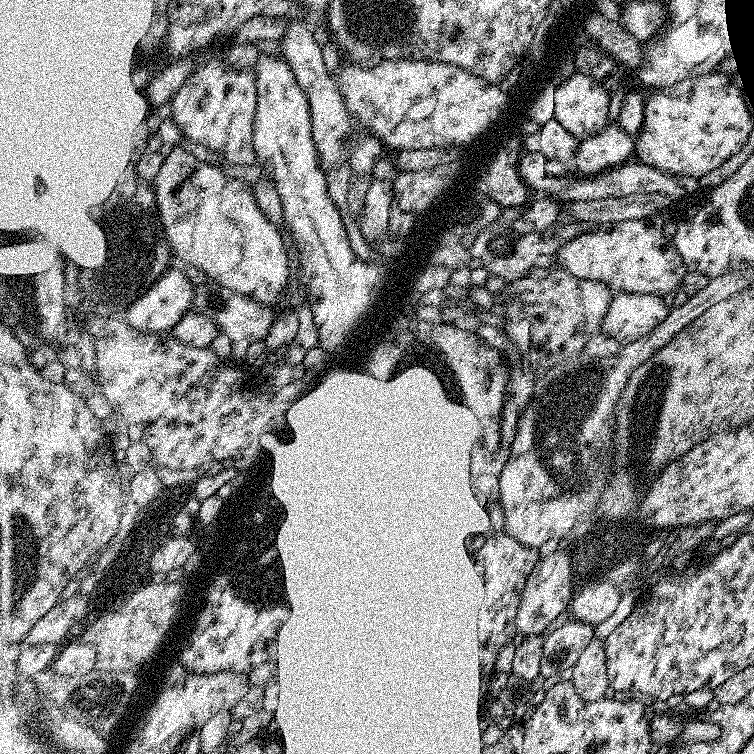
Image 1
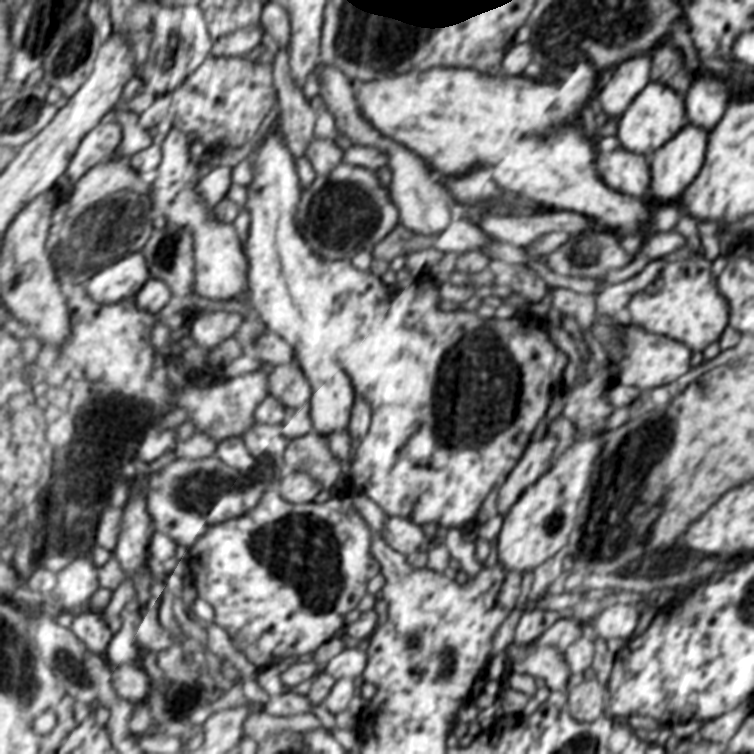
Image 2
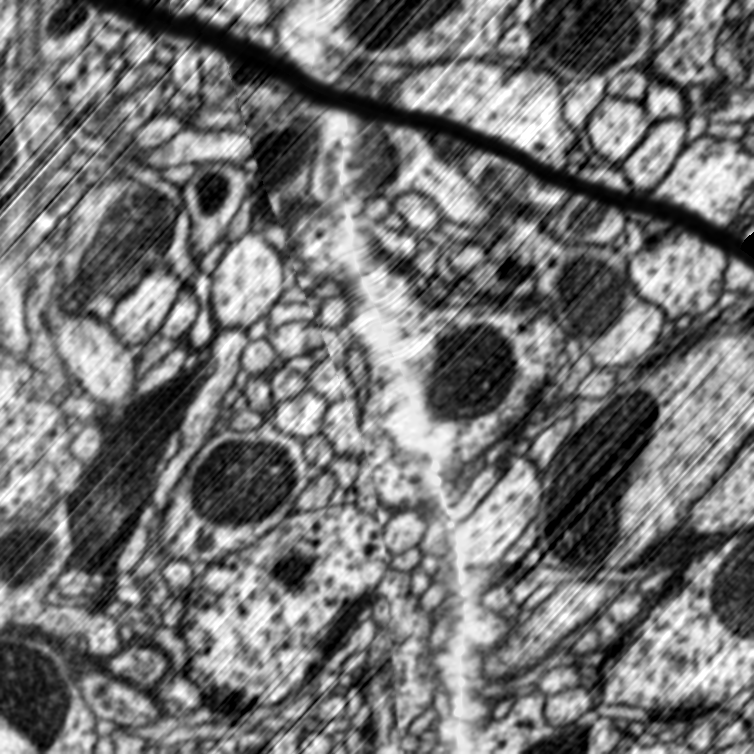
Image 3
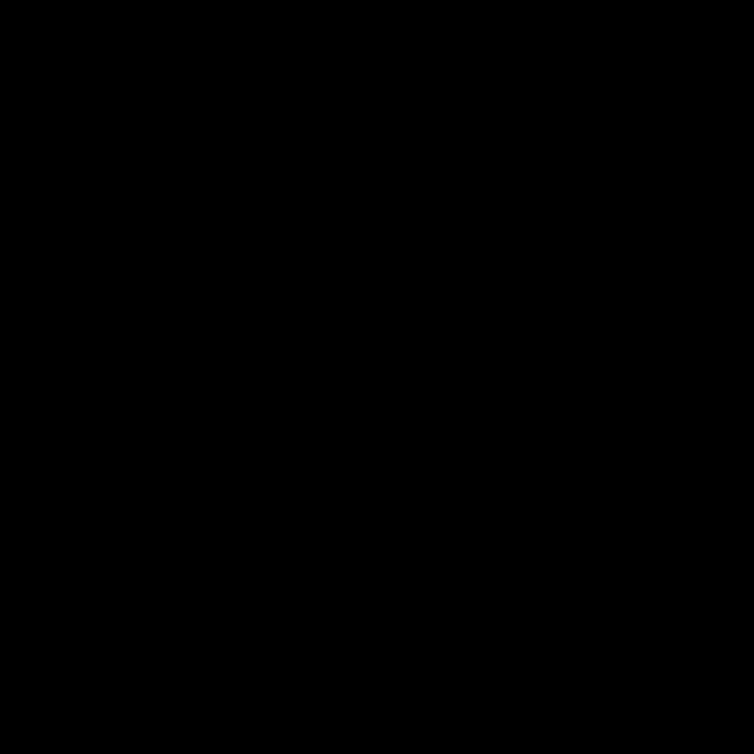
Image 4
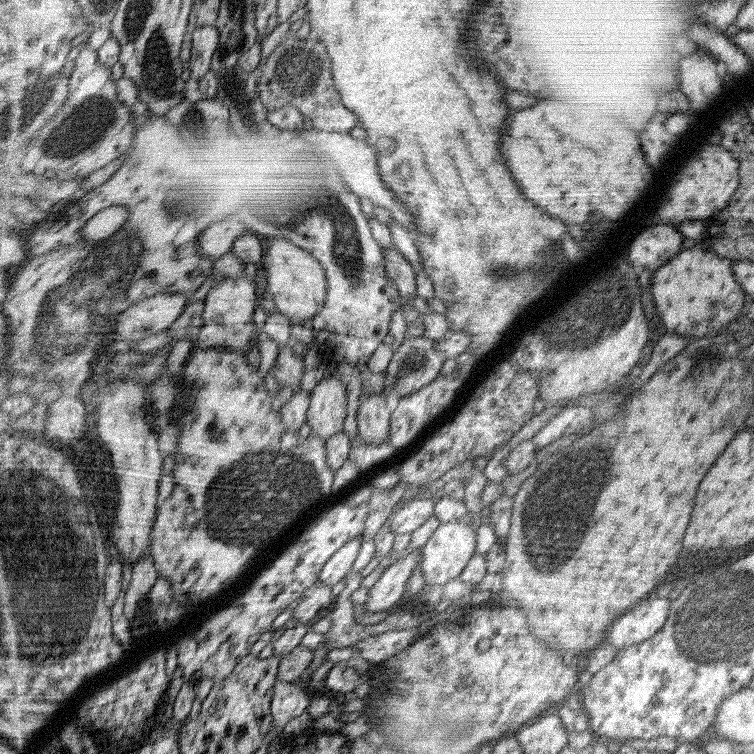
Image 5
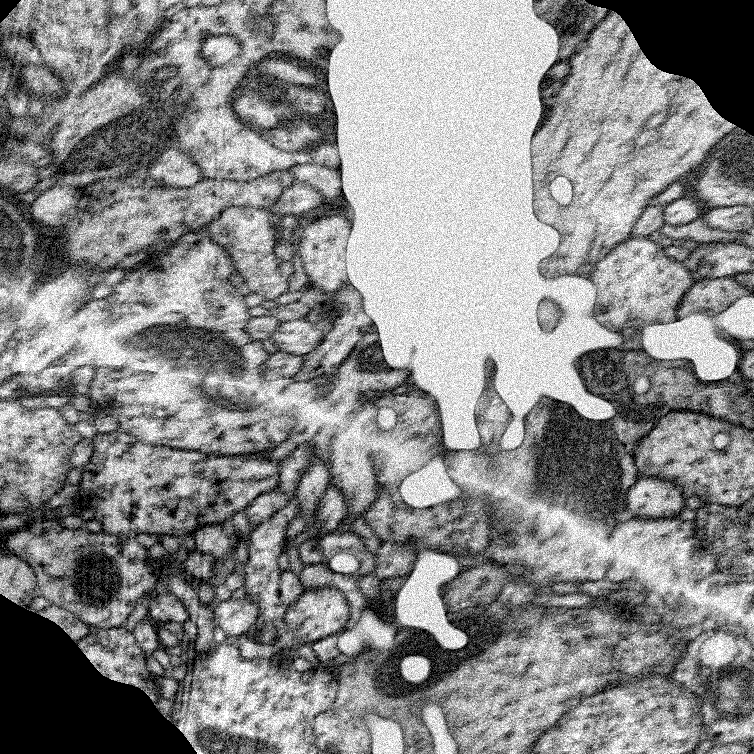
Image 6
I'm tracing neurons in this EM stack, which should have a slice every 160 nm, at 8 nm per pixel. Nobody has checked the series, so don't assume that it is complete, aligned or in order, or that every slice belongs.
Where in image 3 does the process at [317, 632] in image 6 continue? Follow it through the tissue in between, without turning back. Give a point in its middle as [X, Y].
[505, 514]

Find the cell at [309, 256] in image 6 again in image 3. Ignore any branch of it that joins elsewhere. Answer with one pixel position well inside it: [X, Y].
[248, 282]

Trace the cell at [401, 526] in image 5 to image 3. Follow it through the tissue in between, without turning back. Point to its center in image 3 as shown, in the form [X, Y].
[404, 533]

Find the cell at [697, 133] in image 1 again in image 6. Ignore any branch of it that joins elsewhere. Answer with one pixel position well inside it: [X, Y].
[720, 464]

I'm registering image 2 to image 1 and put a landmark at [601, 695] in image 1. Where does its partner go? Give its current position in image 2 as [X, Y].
[595, 713]

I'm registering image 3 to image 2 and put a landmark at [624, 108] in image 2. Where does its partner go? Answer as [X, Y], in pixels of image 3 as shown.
[586, 129]

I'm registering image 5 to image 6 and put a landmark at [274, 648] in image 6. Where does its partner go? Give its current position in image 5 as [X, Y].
[420, 617]

